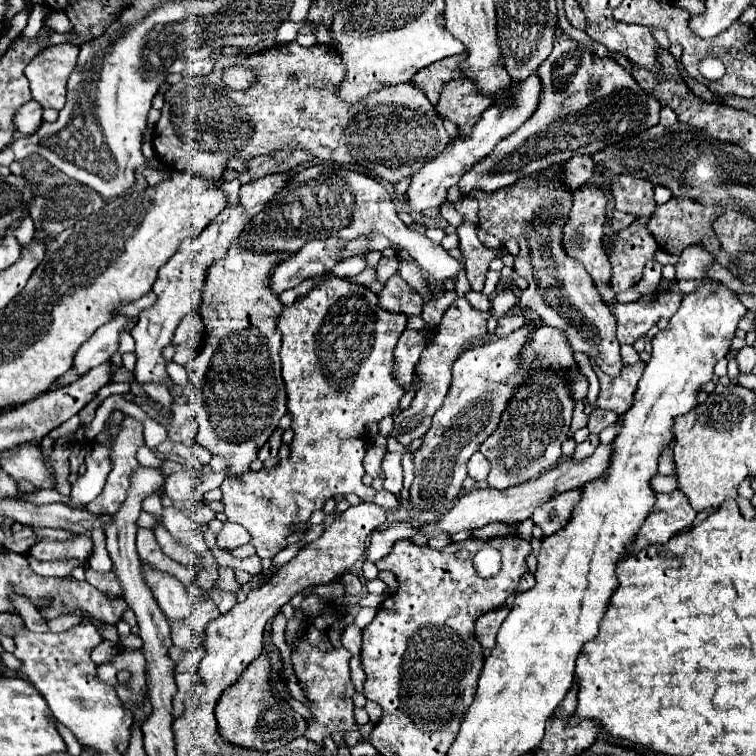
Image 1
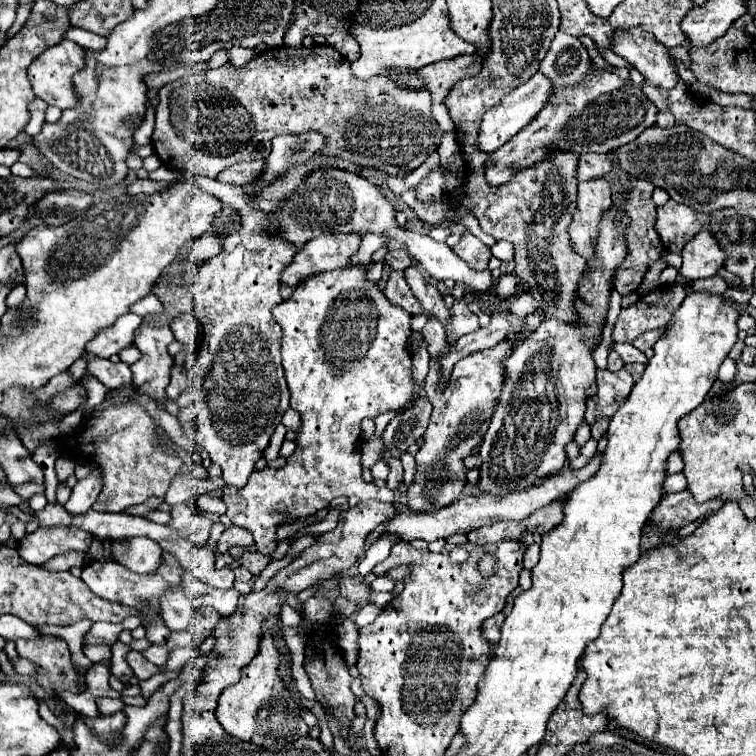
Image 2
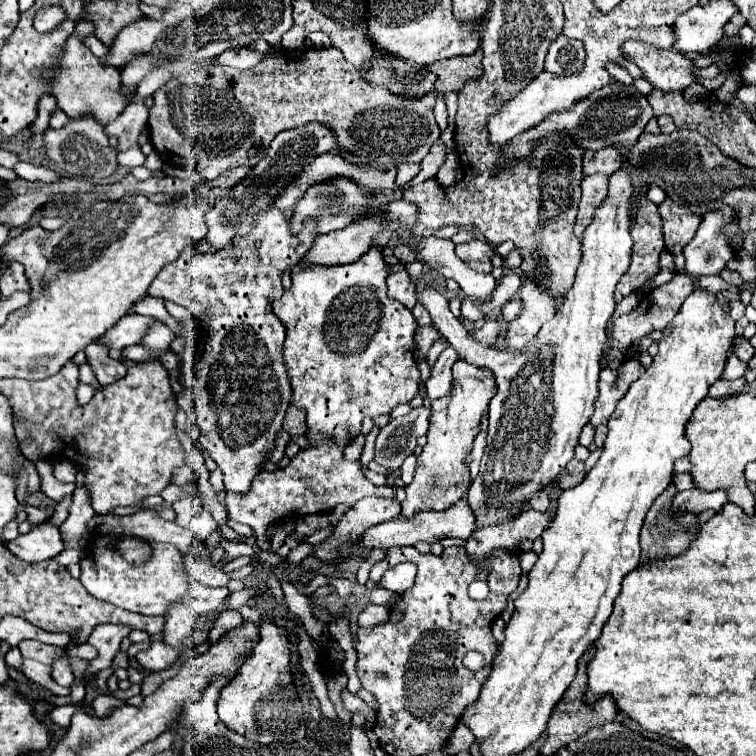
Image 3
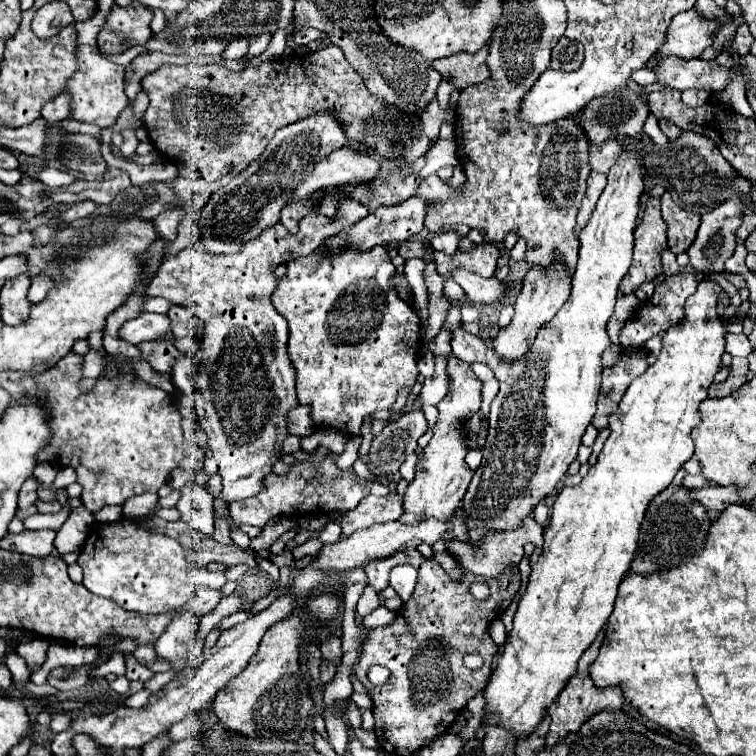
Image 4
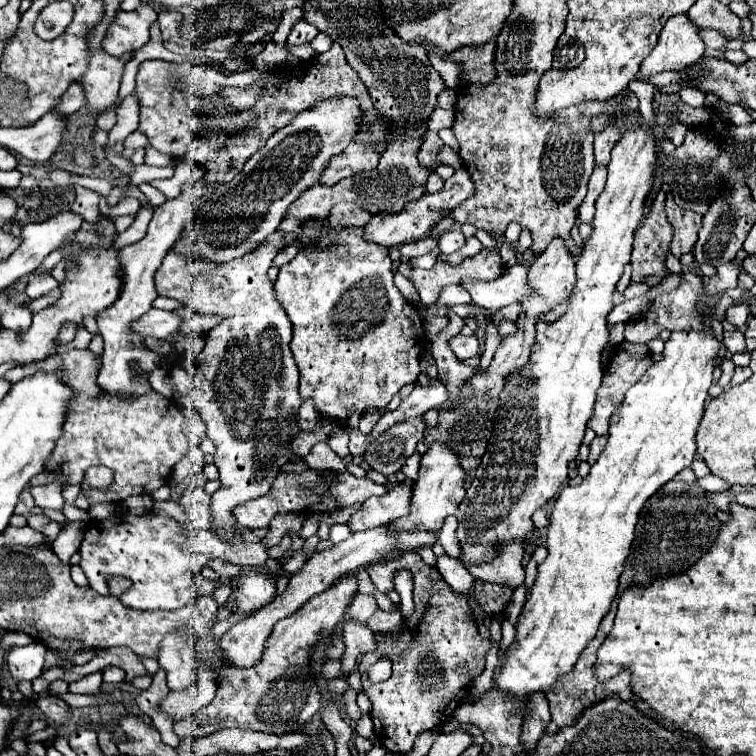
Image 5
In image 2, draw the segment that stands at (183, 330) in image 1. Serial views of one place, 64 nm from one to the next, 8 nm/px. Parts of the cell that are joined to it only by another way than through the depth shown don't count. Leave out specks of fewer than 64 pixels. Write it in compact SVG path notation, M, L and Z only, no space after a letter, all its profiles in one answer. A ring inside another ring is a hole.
M193 313L182 314L174 319L171 329L177 341L185 346L197 347L197 340L200 338L200 323Z

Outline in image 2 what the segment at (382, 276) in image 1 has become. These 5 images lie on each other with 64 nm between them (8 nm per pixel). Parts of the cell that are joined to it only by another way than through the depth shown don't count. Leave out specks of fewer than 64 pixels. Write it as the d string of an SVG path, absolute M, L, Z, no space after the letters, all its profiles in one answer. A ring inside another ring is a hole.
M398 248L398 250L390 250L384 258L384 262L392 268L392 270L406 270L412 264L412 258L408 256L406 250Z

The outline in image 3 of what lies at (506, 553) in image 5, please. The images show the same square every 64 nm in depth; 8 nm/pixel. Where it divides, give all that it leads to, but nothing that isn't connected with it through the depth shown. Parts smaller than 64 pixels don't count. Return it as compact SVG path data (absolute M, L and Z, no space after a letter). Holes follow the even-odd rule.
M528 510L528 512L520 514L520 518L516 518L516 520L508 520L508 522L504 522L504 524L496 524L496 526L478 528L478 530L474 532L474 536L470 536L470 538L466 540L466 546L464 546L464 548L466 548L466 554L472 556L472 558L478 560L478 562L486 562L486 560L490 558L492 550L496 550L496 548L506 548L506 546L510 546L510 550L518 550L518 546L520 546L522 540L536 540L536 538L550 526L550 522L552 522L552 514L550 514L550 512Z

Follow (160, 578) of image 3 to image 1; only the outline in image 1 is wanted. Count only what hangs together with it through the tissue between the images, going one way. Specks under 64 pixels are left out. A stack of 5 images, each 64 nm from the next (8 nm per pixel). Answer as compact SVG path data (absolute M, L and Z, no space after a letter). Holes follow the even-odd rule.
M86 570L86 582L92 584L94 588L98 588L100 592L112 592L116 596L122 596L122 588L120 588L120 582L116 578L114 572L108 572L108 574L98 574L94 570Z

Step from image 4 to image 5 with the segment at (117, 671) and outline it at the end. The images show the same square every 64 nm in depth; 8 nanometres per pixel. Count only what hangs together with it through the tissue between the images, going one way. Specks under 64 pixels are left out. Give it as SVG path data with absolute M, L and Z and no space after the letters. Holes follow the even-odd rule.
M102 671L88 674L76 682L69 685L69 692L73 694L92 695L100 692L100 687L103 683Z

